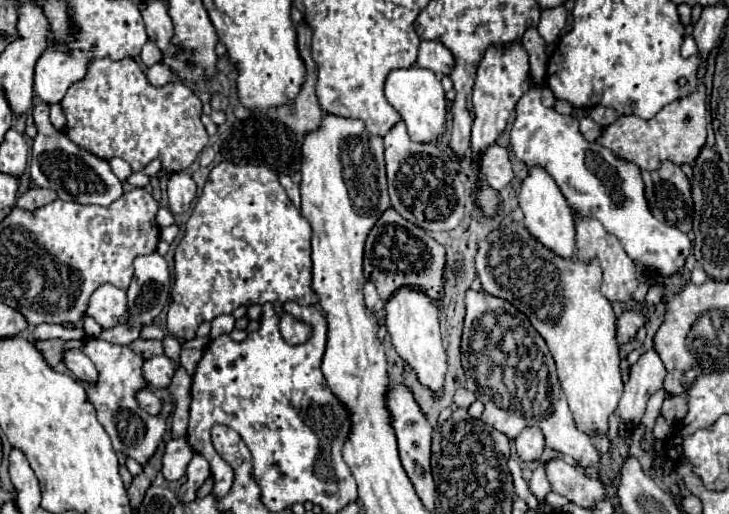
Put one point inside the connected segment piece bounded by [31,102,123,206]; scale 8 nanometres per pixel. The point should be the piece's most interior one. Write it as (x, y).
(77, 176)

